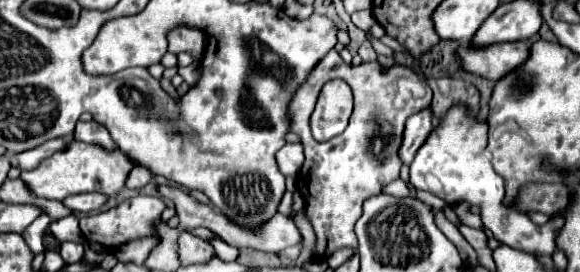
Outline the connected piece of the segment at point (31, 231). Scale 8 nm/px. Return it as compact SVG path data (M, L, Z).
M39 214L39 218L37 218L31 226L27 226L27 230L23 232L23 234L27 234L25 242L31 246L31 250L33 250L35 254L39 254L39 252L45 250L43 244L37 244L37 238L43 236L43 232L45 232L47 226L49 226L49 216L47 216L47 214Z

